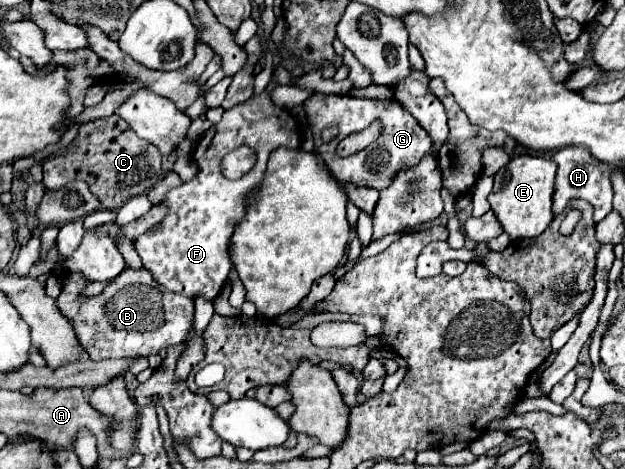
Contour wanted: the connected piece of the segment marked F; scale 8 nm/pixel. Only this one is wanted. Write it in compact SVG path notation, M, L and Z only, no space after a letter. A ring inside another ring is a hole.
M262 93L252 97L228 111L220 123L212 125L204 137L198 141L192 157L198 167L198 175L172 189L164 203L168 205L168 215L162 219L158 233L140 235L134 243L142 263L152 271L154 279L168 291L182 293L188 297L204 295L214 299L220 293L222 283L232 267L228 255L228 243L232 239L232 229L244 219L248 203L260 191L260 183L266 173L268 155L276 147L300 149L300 123L296 117L272 103L272 99ZM236 147L252 147L256 153L256 165L242 179L226 179L222 173L222 159Z

